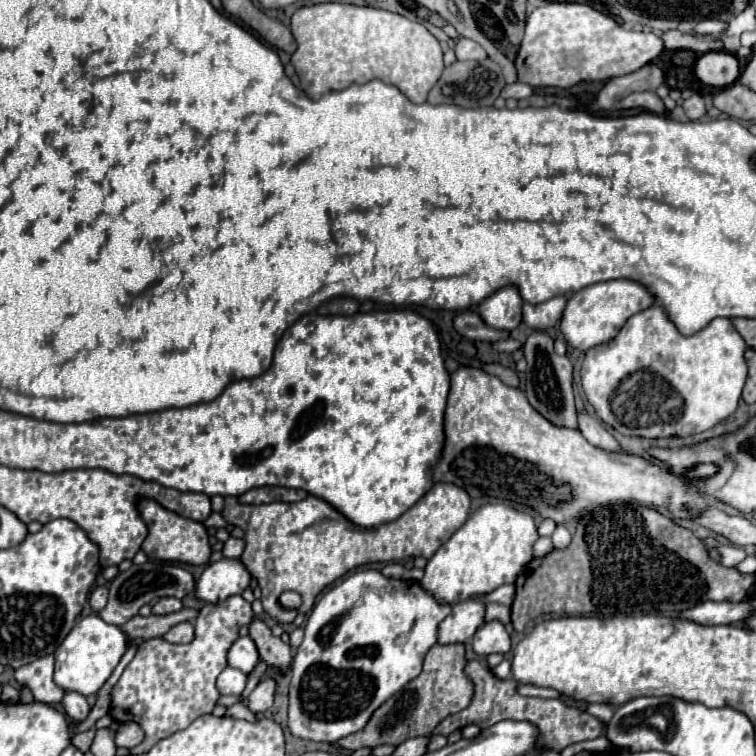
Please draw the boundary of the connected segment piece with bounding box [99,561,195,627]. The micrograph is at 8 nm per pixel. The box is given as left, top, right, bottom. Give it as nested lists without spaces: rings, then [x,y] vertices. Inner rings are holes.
[[[147,561],[143,565],[131,565],[125,573],[119,573],[113,581],[111,581],[111,593],[109,593],[109,601],[105,605],[105,609],[99,611],[99,617],[107,623],[113,623],[117,627],[121,627],[125,621],[133,619],[137,615],[137,611],[145,605],[151,603],[157,597],[177,597],[183,599],[185,595],[195,591],[195,579],[189,571],[175,567],[175,565],[163,565],[163,563],[153,563]]]

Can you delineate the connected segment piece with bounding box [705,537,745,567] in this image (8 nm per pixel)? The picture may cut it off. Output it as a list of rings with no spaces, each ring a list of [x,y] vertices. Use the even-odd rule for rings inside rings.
[[[707,537],[707,539],[705,539],[705,545],[711,547],[711,549],[715,549],[715,551],[719,553],[721,563],[723,563],[725,567],[735,567],[735,565],[739,565],[739,563],[745,559],[745,551],[743,551],[743,549],[733,547],[733,545],[723,545],[723,543],[719,543],[719,541],[713,539],[713,537]]]

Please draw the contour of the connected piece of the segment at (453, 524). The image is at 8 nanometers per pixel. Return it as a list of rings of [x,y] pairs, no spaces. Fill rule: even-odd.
[[[435,483],[411,509],[399,519],[373,529],[363,529],[347,521],[337,509],[319,497],[305,497],[297,503],[241,505],[237,497],[225,497],[223,513],[227,523],[241,527],[245,533],[245,551],[239,557],[247,571],[261,587],[261,603],[269,617],[279,623],[293,619],[313,609],[315,597],[347,571],[379,561],[401,561],[407,557],[429,559],[443,541],[447,541],[469,517],[469,495],[453,483]],[[283,591],[297,591],[303,603],[295,611],[279,605],[277,597]]]

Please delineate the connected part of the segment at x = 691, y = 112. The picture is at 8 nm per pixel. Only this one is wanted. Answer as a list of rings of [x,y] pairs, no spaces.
[[[691,95],[689,99],[685,99],[683,109],[691,121],[697,121],[705,115],[705,101],[701,99],[701,95]]]

